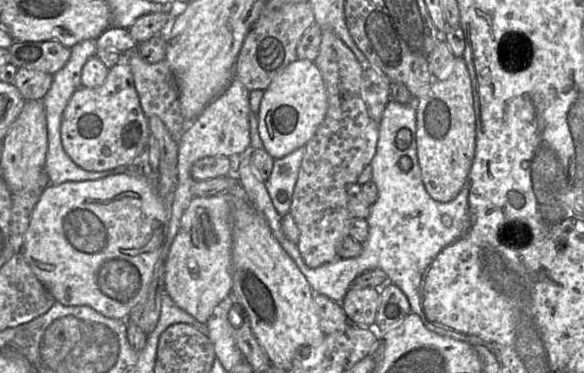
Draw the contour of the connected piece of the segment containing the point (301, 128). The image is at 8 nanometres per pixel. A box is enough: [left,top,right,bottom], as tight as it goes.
[258,59,327,159]

